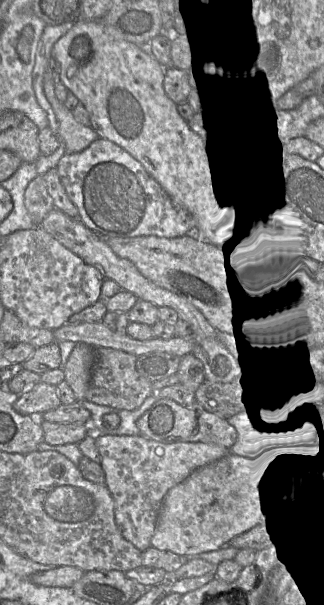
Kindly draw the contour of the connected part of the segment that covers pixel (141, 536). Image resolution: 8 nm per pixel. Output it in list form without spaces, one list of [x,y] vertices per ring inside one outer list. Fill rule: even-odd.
[[[96,434],[96,446],[101,455],[101,466],[106,486],[115,502],[115,521],[123,537],[144,552],[151,546],[159,511],[167,492],[184,481],[193,471],[230,453],[212,443],[164,443],[141,434]]]

